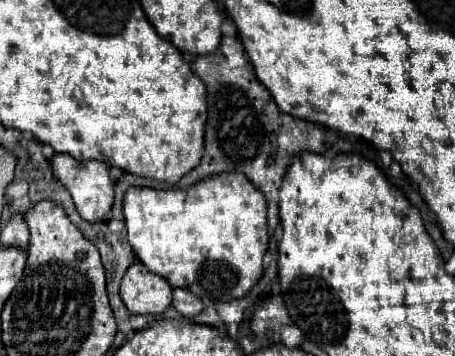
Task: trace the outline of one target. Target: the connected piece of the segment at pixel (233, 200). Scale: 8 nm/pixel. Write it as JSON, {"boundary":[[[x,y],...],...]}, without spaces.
{"boundary":[[[222,172],[222,174],[214,174],[210,178],[204,178],[200,182],[196,182],[194,186],[186,188],[186,190],[152,190],[152,188],[138,188],[138,186],[130,186],[128,192],[124,194],[124,202],[122,202],[122,212],[124,212],[124,222],[126,222],[126,230],[128,230],[128,242],[136,254],[136,258],[154,274],[162,276],[164,280],[170,282],[172,288],[184,288],[188,292],[192,292],[194,296],[202,298],[202,300],[212,300],[212,302],[226,302],[226,300],[234,300],[240,298],[244,294],[248,294],[248,290],[258,282],[258,278],[262,276],[262,256],[268,248],[268,230],[266,230],[266,200],[262,198],[262,192],[258,188],[254,188],[252,182],[246,180],[244,174],[238,172]]]}

